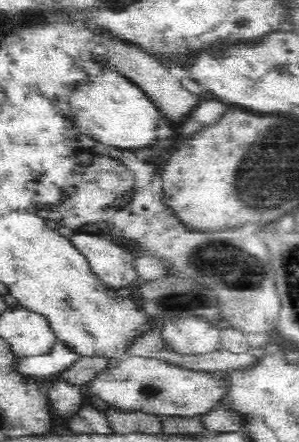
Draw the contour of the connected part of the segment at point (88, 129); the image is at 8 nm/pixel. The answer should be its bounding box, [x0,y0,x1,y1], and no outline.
[70,72,161,152]

